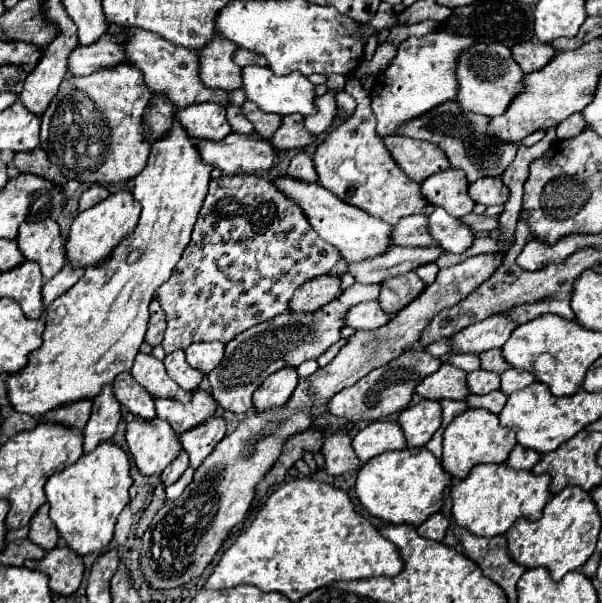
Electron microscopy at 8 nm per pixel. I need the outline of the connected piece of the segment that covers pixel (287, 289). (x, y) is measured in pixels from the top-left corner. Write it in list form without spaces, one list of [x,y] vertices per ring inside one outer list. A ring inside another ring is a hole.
[[[222,175],[210,181],[210,191],[198,213],[198,221],[192,231],[192,239],[176,263],[172,277],[156,291],[166,313],[166,333],[162,347],[166,353],[186,349],[196,341],[222,341],[228,343],[248,327],[270,321],[284,313],[294,291],[318,275],[330,273],[340,261],[336,247],[330,247],[316,231],[312,231],[306,215],[292,199],[286,199],[274,183],[258,175]]]

